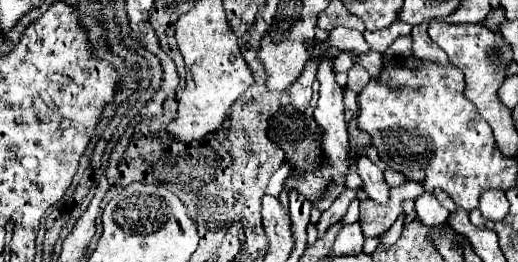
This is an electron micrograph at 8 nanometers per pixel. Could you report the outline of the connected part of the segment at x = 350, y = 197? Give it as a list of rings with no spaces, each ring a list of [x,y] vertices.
[[[345,188],[345,192],[341,192],[341,196],[337,196],[337,200],[331,204],[331,208],[327,208],[327,210],[321,214],[319,222],[317,222],[319,236],[323,236],[325,230],[327,230],[331,224],[339,222],[339,220],[345,216],[349,204],[351,204],[355,198],[357,198],[357,190],[351,190],[351,188]]]

